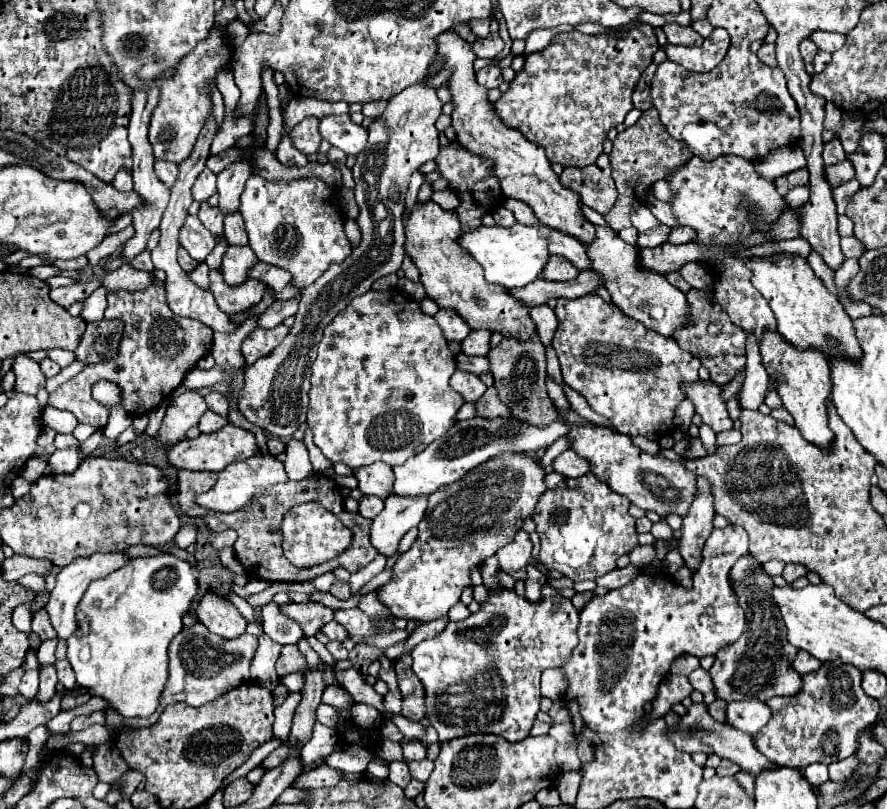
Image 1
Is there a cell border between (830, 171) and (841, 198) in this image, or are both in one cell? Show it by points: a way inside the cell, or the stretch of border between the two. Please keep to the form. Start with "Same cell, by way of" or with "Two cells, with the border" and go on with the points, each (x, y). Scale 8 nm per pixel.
Two cells, with the border (832, 187), (840, 186), (841, 184), (843, 184), (843, 182), (848, 182), (849, 180), (855, 178)

